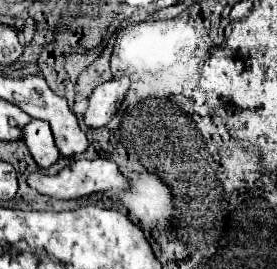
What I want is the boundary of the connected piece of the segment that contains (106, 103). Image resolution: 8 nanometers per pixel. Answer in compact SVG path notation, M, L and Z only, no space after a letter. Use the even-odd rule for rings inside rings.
M129 77L111 79L95 87L95 91L89 97L89 107L85 113L87 127L93 127L93 129L105 127L117 113L123 97L127 95L127 89L129 89Z

